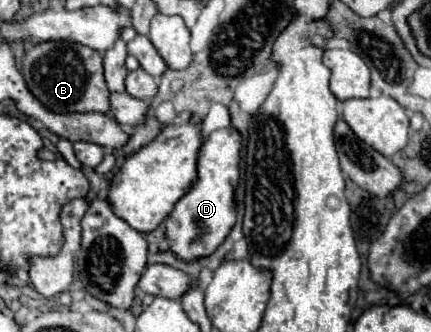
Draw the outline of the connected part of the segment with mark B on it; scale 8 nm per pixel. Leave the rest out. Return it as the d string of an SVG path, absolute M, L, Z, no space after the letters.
M47 41L27 49L23 77L29 91L55 113L109 113L109 89L103 77L101 53L69 41Z

